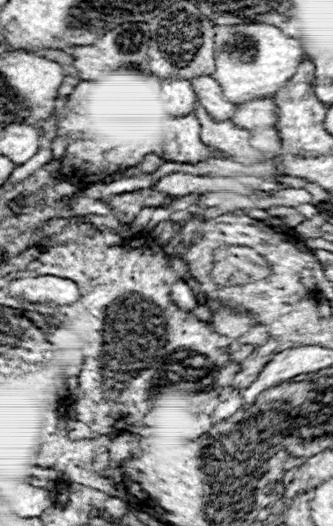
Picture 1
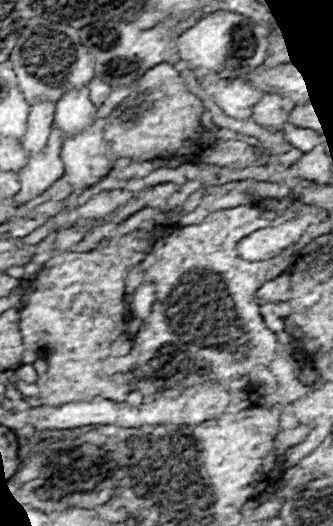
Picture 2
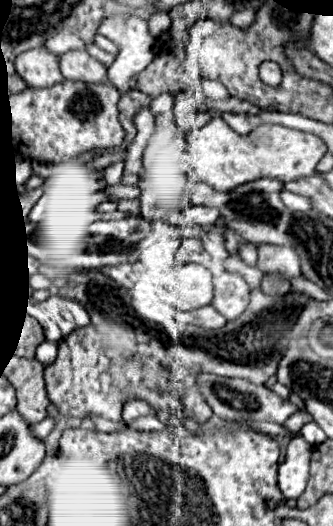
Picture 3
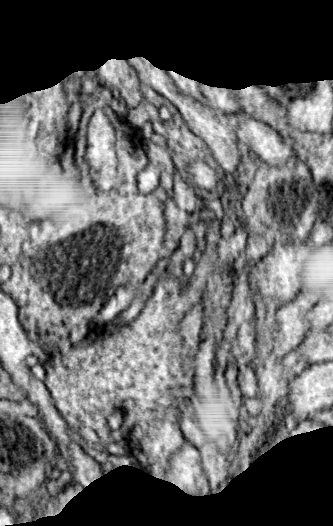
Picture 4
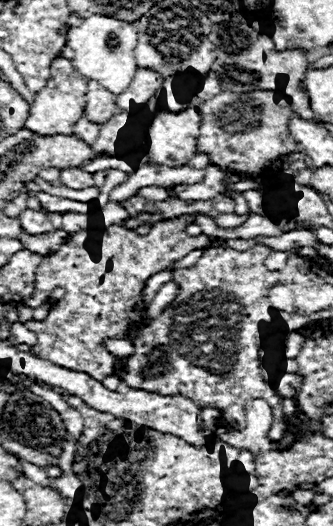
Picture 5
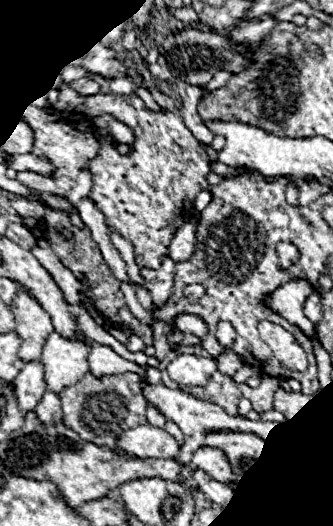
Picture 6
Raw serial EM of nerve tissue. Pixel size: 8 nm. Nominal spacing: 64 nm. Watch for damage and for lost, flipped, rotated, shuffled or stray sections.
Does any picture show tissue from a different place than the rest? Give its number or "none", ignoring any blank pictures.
3

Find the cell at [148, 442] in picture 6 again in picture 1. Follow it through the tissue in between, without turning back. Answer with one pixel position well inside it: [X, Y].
[19, 143]

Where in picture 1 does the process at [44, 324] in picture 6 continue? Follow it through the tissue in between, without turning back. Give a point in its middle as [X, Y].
[221, 137]

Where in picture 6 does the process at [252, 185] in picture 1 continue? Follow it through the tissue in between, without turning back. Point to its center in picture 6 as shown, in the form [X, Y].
[22, 234]

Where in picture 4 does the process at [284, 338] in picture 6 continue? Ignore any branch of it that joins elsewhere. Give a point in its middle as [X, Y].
[100, 134]

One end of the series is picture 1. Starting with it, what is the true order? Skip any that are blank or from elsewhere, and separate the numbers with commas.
1, 2, 5, 4, 6

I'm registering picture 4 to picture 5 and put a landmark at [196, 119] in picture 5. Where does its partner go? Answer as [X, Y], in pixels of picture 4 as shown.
[290, 254]

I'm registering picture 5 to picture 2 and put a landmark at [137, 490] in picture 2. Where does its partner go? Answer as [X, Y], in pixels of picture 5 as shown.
[74, 467]

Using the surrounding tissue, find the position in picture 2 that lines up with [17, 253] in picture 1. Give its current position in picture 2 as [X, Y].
[279, 199]

